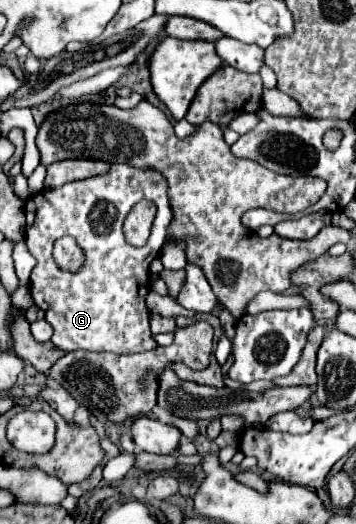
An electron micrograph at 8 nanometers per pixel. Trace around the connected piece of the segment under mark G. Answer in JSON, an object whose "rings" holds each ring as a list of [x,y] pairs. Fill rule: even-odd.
{"rings":[[[111,165],[105,175],[71,181],[59,189],[39,191],[25,203],[25,217],[27,217],[25,241],[27,241],[29,251],[37,259],[37,265],[31,273],[31,295],[33,295],[35,305],[45,311],[45,319],[51,323],[55,331],[51,337],[51,343],[57,349],[61,351],[77,351],[77,349],[111,351],[111,353],[125,355],[125,353],[143,353],[143,351],[151,351],[159,347],[149,331],[149,311],[145,307],[145,297],[149,293],[149,265],[159,255],[159,249],[165,243],[167,225],[171,223],[173,213],[169,207],[165,179],[157,171],[141,171],[129,165]],[[141,199],[153,201],[157,207],[157,215],[155,215],[147,245],[133,247],[125,241],[123,221],[133,209],[133,205],[139,203]],[[63,235],[73,235],[79,247],[87,255],[85,267],[75,275],[69,275],[69,271],[63,271],[61,267],[57,267],[51,255],[53,241]]]}

